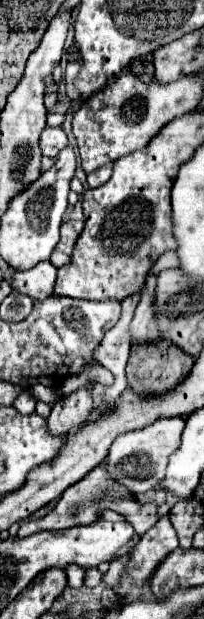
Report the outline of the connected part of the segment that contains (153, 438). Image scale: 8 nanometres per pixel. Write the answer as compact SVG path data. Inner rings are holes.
M182 416L158 418L154 424L142 428L142 430L120 434L114 440L114 444L104 460L104 464L108 466L108 472L116 478L116 482L124 484L132 494L154 490L154 486L158 486L158 482L162 482L162 478L166 476L166 466L168 466L170 454L174 454L174 450L178 450L178 446L180 446L180 436L182 436L184 424L186 424L186 420Z

